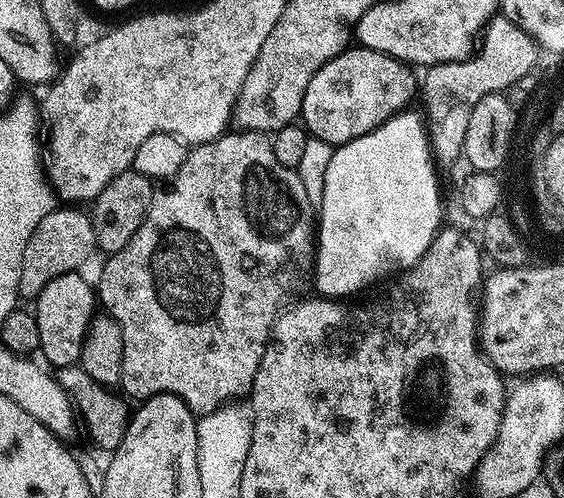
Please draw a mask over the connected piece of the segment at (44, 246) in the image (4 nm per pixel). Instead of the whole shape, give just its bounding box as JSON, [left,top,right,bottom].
[19,206,96,300]

